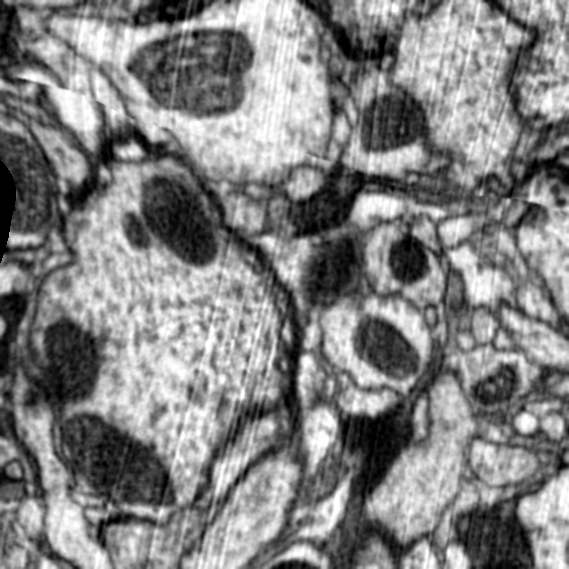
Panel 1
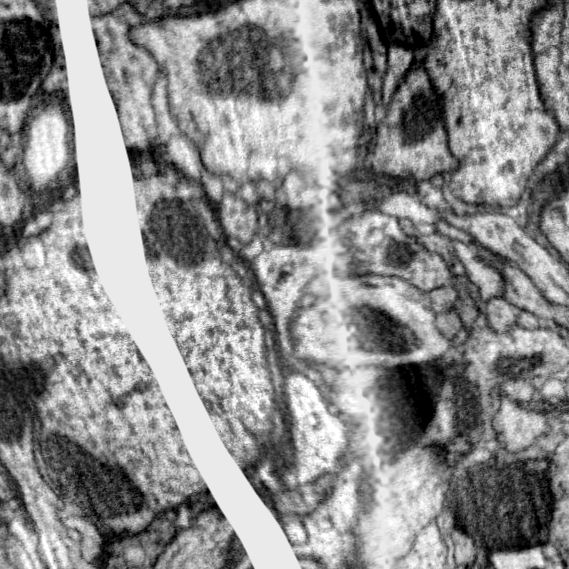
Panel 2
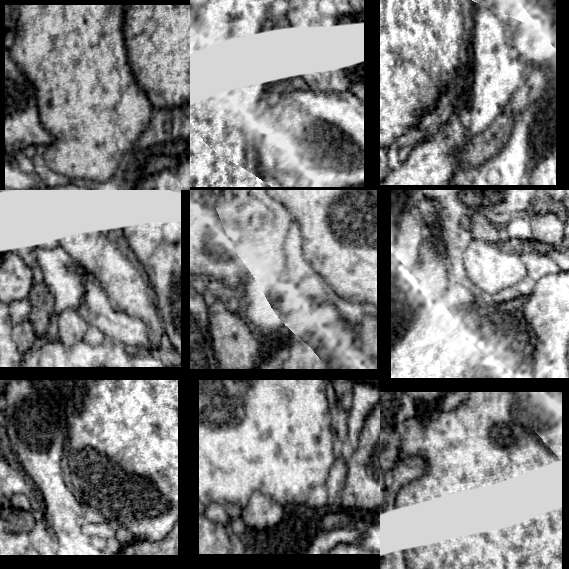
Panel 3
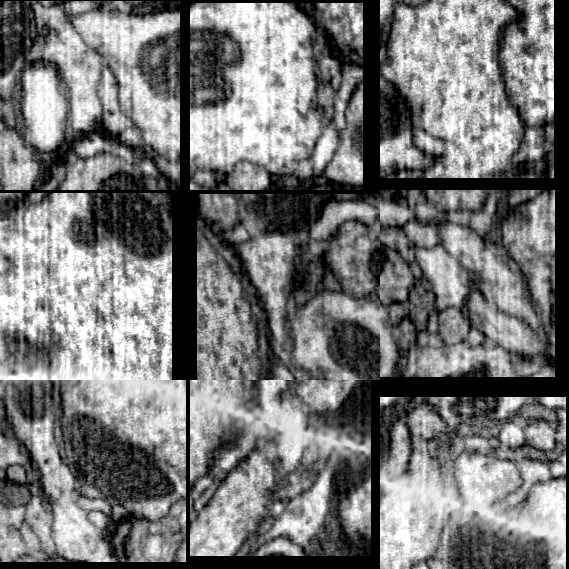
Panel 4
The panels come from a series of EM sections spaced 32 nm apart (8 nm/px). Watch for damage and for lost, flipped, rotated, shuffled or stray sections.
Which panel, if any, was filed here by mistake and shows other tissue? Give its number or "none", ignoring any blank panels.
none

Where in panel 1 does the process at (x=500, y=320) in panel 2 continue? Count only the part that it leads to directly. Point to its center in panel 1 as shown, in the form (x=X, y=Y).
(x=483, y=324)

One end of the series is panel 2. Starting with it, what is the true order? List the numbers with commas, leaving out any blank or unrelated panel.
2, 3, 4, 1

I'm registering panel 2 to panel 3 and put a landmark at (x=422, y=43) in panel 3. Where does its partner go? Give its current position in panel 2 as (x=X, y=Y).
(x=230, y=390)

